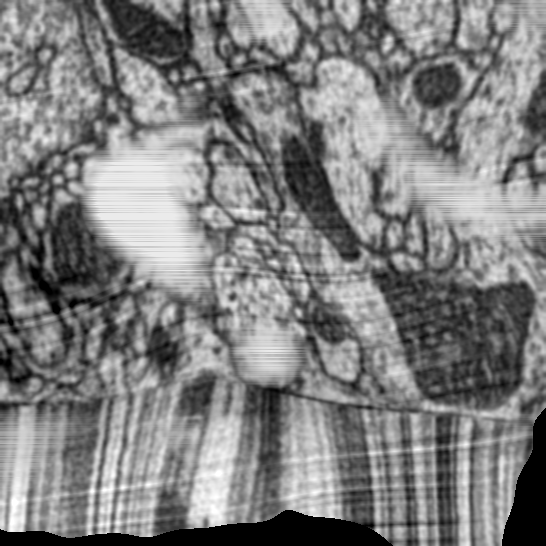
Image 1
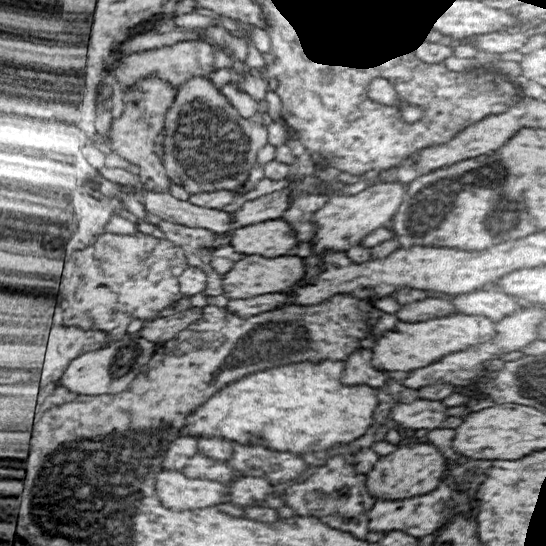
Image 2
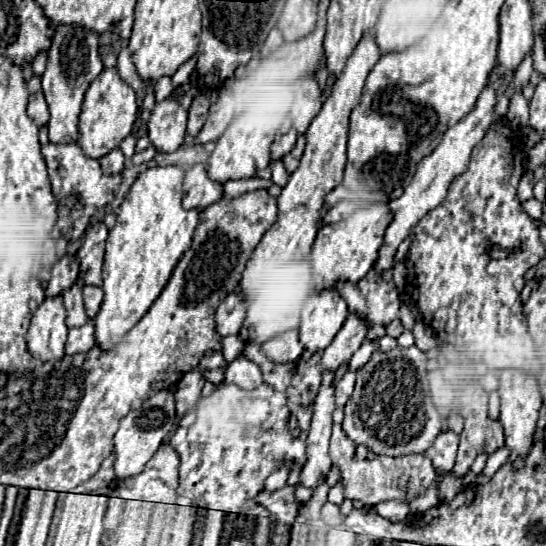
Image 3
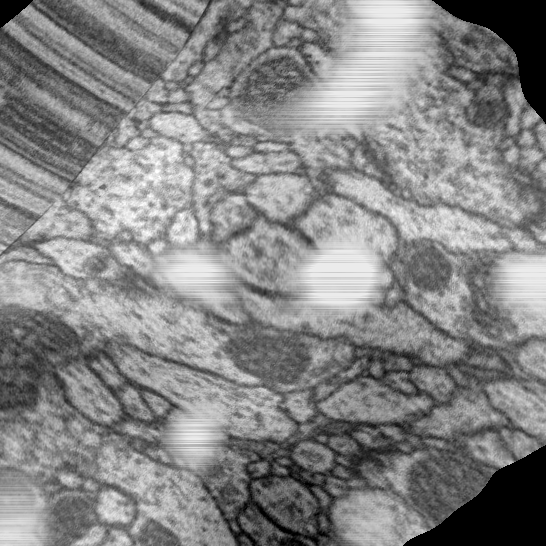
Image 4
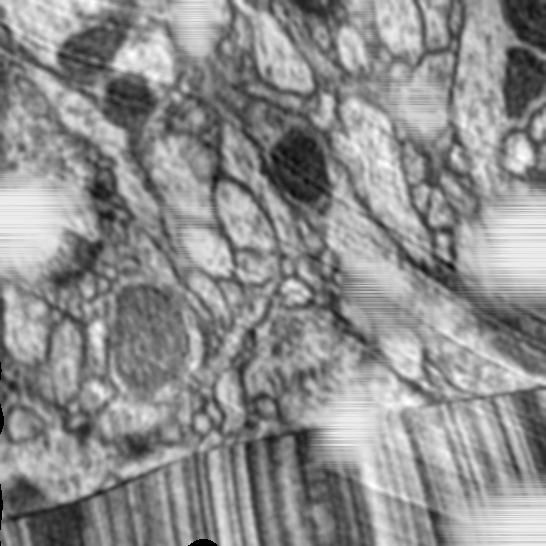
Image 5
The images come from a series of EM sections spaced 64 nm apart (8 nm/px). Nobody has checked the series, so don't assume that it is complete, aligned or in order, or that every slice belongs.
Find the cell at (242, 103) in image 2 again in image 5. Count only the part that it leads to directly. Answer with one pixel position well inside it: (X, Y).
(95, 346)

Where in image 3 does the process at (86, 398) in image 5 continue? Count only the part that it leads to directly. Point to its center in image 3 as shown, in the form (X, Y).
(443, 452)

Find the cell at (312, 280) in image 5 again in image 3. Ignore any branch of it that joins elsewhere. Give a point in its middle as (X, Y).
(232, 346)

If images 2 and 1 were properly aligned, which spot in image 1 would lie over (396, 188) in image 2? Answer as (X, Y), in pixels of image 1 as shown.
(123, 62)

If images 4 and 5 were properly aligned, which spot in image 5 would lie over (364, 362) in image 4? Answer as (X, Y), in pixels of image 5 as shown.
(251, 89)

